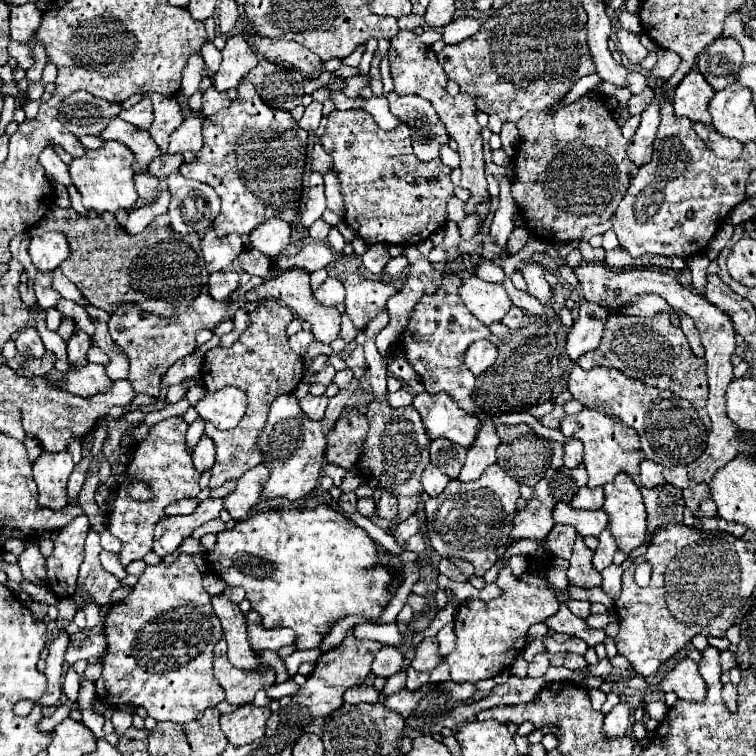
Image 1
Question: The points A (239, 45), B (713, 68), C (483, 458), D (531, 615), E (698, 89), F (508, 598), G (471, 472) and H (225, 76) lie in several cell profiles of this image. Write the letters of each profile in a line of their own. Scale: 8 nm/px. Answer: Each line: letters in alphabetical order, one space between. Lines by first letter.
A H
B
C G
D F
E

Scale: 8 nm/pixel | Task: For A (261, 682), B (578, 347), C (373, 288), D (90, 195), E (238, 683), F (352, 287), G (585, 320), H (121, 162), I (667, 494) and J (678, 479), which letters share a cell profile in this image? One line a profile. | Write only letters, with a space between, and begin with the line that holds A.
A E
B G
C F
D H
I
J

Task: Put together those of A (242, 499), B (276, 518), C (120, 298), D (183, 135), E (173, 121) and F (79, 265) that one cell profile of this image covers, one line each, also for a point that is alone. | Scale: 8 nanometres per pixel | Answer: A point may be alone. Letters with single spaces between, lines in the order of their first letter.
A
B
C F
D
E

